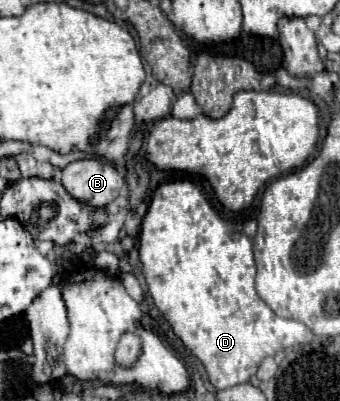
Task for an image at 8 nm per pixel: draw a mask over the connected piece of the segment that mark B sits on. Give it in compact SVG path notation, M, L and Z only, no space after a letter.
M86 158L70 162L62 170L62 184L76 200L82 200L92 208L100 208L108 206L118 196L126 180L114 164L98 158Z

